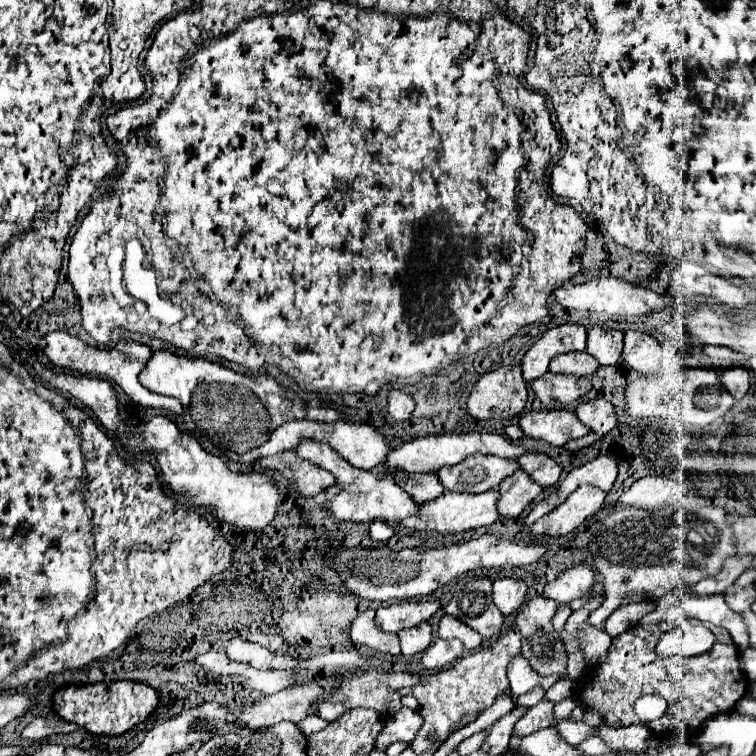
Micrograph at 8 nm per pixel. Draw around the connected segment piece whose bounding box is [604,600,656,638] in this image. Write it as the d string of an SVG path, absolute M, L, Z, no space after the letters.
M644 600L644 602L634 602L634 604L624 604L620 606L616 612L612 612L612 616L606 620L604 630L614 638L626 630L630 630L634 624L638 624L638 620L652 612L656 608L654 600Z

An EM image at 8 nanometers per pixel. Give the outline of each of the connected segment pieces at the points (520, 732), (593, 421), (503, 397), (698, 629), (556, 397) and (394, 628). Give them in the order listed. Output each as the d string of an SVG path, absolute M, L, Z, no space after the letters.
M540 700L540 704L532 706L514 726L512 736L528 736L532 732L552 728L556 726L558 720L554 718L554 704L548 700Z
M594 398L588 402L582 402L576 408L576 416L578 420L590 430L586 436L578 438L578 440L570 440L566 442L564 448L576 452L580 448L586 448L590 444L594 444L598 438L602 438L604 434L608 434L614 426L616 426L616 414L614 414L614 406L604 400L604 398Z
M500 366L480 376L466 402L472 418L488 420L496 416L516 416L526 406L528 390L520 366Z
M680 624L668 630L658 642L660 656L688 656L710 650L714 644L714 634L700 624Z
M546 372L538 380L532 380L530 384L540 402L546 406L552 402L570 404L592 388L590 378L586 376L578 378L574 374L552 374L552 372Z
M438 600L430 602L400 602L382 606L376 610L376 622L384 632L400 632L404 628L414 628L422 622L428 622L440 608Z

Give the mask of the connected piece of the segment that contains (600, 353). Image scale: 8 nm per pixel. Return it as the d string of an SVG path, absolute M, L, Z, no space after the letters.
M594 326L588 330L588 354L592 354L602 366L612 366L622 354L622 332L612 328Z

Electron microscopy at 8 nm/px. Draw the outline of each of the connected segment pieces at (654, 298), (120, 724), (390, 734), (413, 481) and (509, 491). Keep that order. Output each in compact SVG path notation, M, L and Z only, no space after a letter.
M600 276L592 278L586 284L564 284L562 288L554 290L556 302L560 302L564 308L576 308L576 310L594 310L594 312L608 312L608 314L618 314L622 318L630 316L642 316L650 314L652 310L658 308L672 308L672 298L666 298L662 294L656 294L648 288L630 284L626 280L618 280L614 276Z
M122 680L112 684L82 684L82 686L66 686L54 694L54 710L68 722L74 722L88 730L90 734L106 734L118 736L136 724L148 720L148 716L158 708L160 694L142 682Z
M402 708L398 714L394 714L386 722L384 730L380 732L380 736L376 740L376 748L378 750L386 750L394 742L410 744L418 726L422 726L422 716L416 710Z
M396 472L394 480L398 480L398 484L418 502L424 504L428 500L434 500L438 496L444 494L444 486L438 480L436 472L428 472L428 474L408 474L408 472Z
M520 468L518 472L514 472L506 480L502 480L498 492L500 492L498 512L504 518L506 516L516 518L542 492L542 486L534 484L534 480L530 480L530 476L526 476L526 472L522 472L522 468Z

